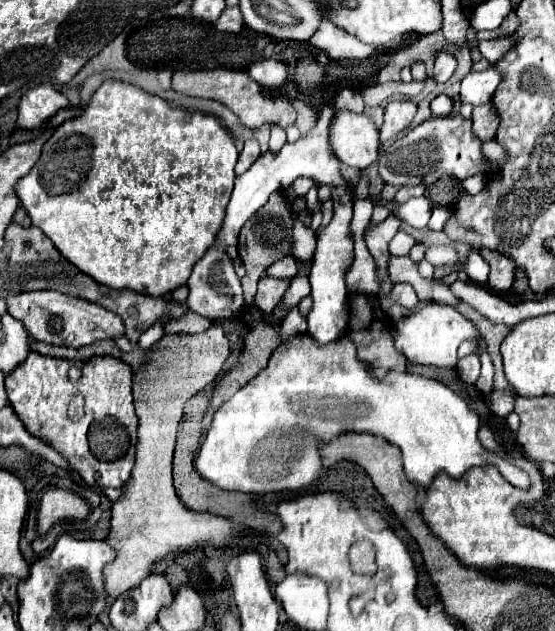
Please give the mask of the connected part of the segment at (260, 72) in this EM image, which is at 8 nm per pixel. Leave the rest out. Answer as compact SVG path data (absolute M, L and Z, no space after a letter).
M261 60L249 68L249 76L265 88L279 88L287 78L287 66L279 60Z

